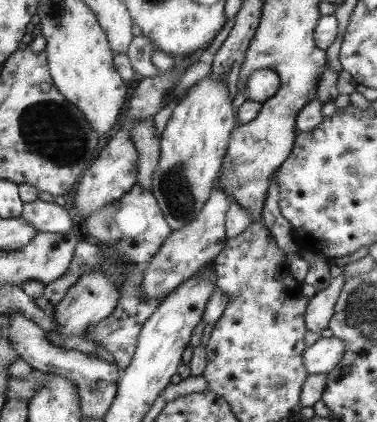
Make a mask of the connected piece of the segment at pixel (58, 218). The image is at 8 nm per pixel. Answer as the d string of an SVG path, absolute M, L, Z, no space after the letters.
M40 199L23 203L20 218L32 224L39 232L65 234L74 228L73 220L65 207L54 202L42 202Z

